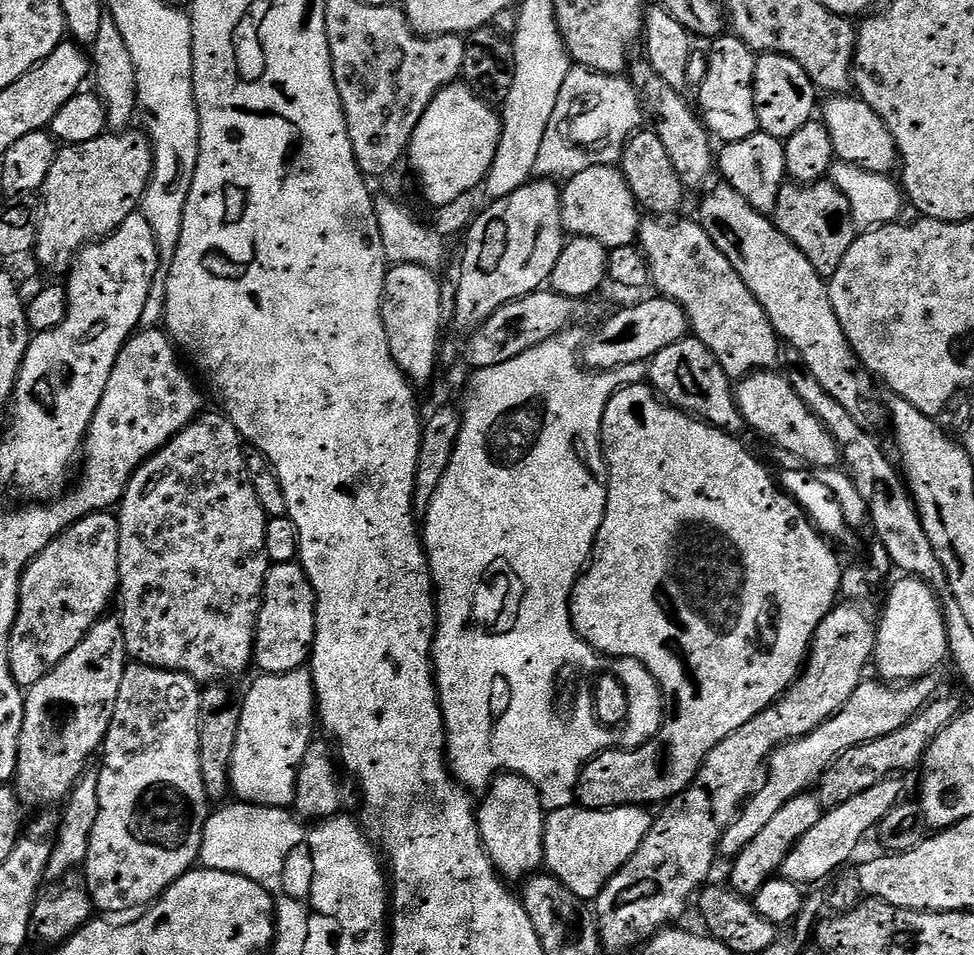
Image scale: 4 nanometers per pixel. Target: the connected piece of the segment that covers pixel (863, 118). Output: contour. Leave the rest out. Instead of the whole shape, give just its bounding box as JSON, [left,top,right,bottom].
[822,94,898,176]

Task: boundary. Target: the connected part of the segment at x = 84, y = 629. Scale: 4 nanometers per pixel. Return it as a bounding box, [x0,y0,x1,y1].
[8,511,120,690]

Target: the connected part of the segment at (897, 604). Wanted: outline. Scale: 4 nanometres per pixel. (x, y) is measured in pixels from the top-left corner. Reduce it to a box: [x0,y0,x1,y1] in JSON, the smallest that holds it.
[874,578,948,682]

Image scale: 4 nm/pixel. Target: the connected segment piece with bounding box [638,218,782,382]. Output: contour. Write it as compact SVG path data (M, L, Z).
M644 218L640 222L640 234L638 237L638 247L648 259L648 265L652 271L651 287L657 288L657 293L663 294L667 299L673 300L678 306L682 306L682 310L688 316L688 326L693 337L700 339L713 352L714 358L721 364L722 370L728 375L732 382L739 382L745 376L750 376L754 372L763 372L772 370L777 367L776 363L780 360L780 348L782 349L782 341L776 335L774 326L769 322L766 310L762 310L762 306L758 302L758 298L754 298L754 294L750 294L750 290L746 286L746 282L742 282L742 278L738 274L738 270L734 270L734 266L730 266L730 262L726 258L726 254L722 254L722 250L718 250L714 246L714 242L706 234L704 227L695 219L680 220L672 218Z

